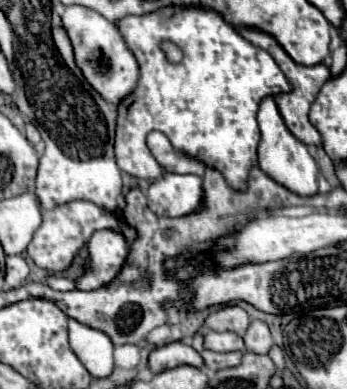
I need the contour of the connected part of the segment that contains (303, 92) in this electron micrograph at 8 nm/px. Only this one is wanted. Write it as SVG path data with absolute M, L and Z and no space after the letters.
M240 27L238 33L242 33L242 37L248 39L250 43L254 43L254 45L262 47L264 51L268 51L268 53L274 57L274 61L278 63L278 67L284 71L288 83L292 85L292 91L290 91L290 93L282 93L282 95L276 95L276 97L274 97L274 101L276 101L276 105L278 105L278 111L280 111L280 115L282 115L286 127L290 129L290 133L292 133L296 139L300 139L302 143L306 143L306 145L322 145L322 137L320 137L320 133L316 131L316 127L310 123L310 119L308 119L308 111L310 111L310 105L312 105L312 101L316 99L320 87L330 79L330 71L328 71L328 67L324 67L324 65L304 67L304 65L294 63L292 57L282 49L282 45L280 45L272 35L264 33L264 31L250 29L250 27Z

